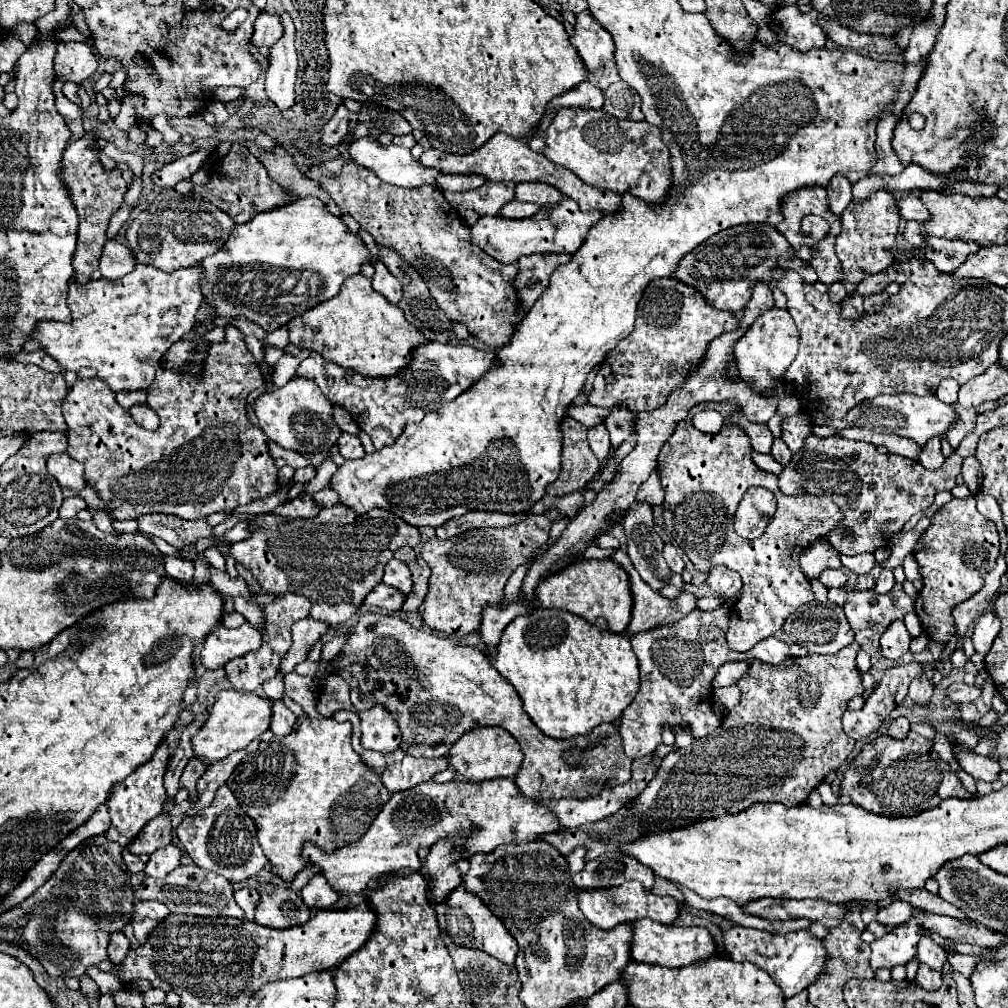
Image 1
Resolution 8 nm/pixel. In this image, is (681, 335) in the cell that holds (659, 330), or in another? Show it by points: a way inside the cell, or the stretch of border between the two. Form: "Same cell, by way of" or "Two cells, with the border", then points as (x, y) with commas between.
Same cell, by way of (670, 335)

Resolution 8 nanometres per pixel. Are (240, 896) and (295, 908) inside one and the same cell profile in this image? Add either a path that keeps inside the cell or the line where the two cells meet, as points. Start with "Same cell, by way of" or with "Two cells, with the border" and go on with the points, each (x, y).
Two cells, with the border (254, 920), (255, 909), (257, 908), (260, 899), (258, 891), (256, 889)

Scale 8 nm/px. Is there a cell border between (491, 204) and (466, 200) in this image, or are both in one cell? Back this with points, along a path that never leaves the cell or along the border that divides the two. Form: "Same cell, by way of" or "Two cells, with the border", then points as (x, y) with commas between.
Same cell, by way of (475, 201)

